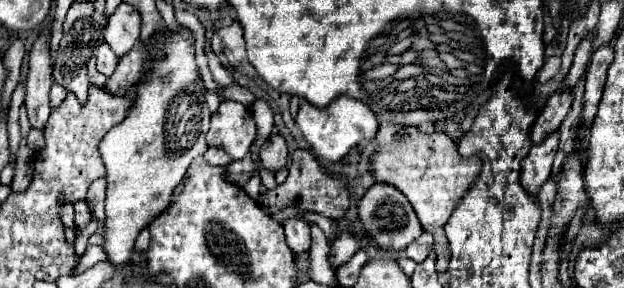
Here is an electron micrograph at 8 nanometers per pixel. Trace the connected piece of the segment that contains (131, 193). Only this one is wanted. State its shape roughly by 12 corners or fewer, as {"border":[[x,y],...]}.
{"border":[[195,40],[163,58],[105,134],[103,250],[131,264],[207,150]]}

